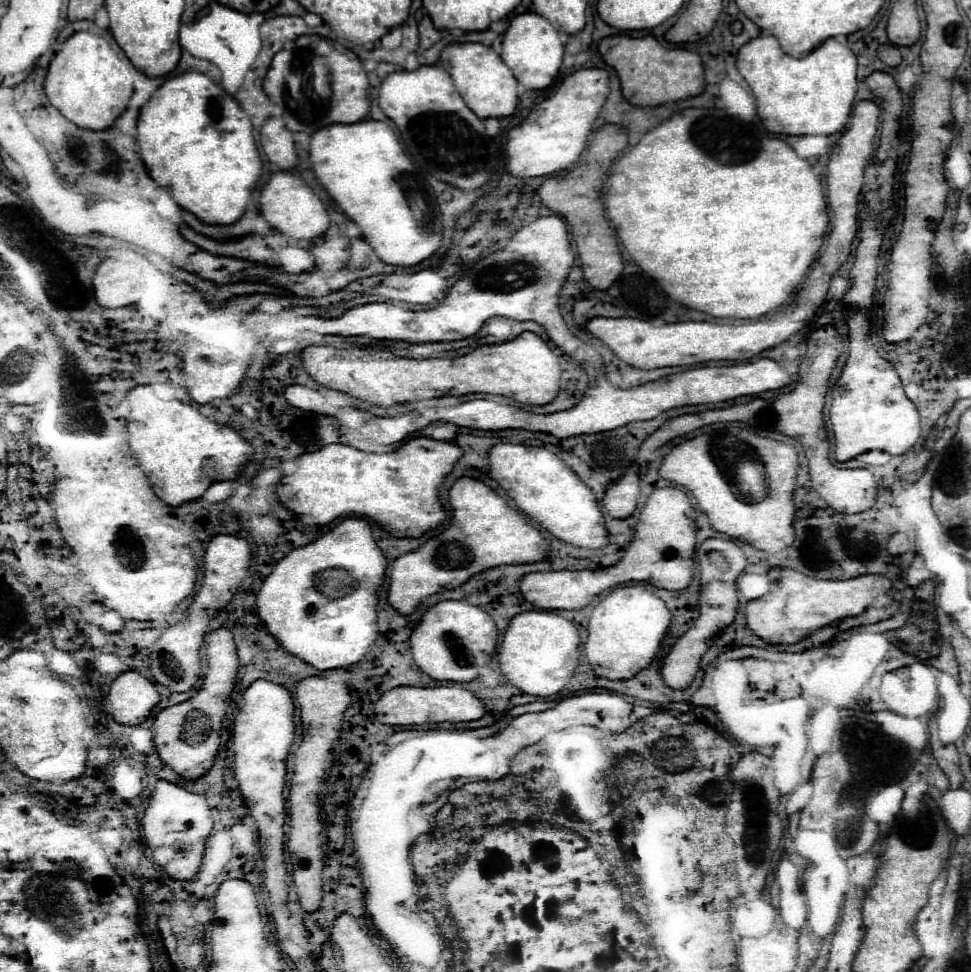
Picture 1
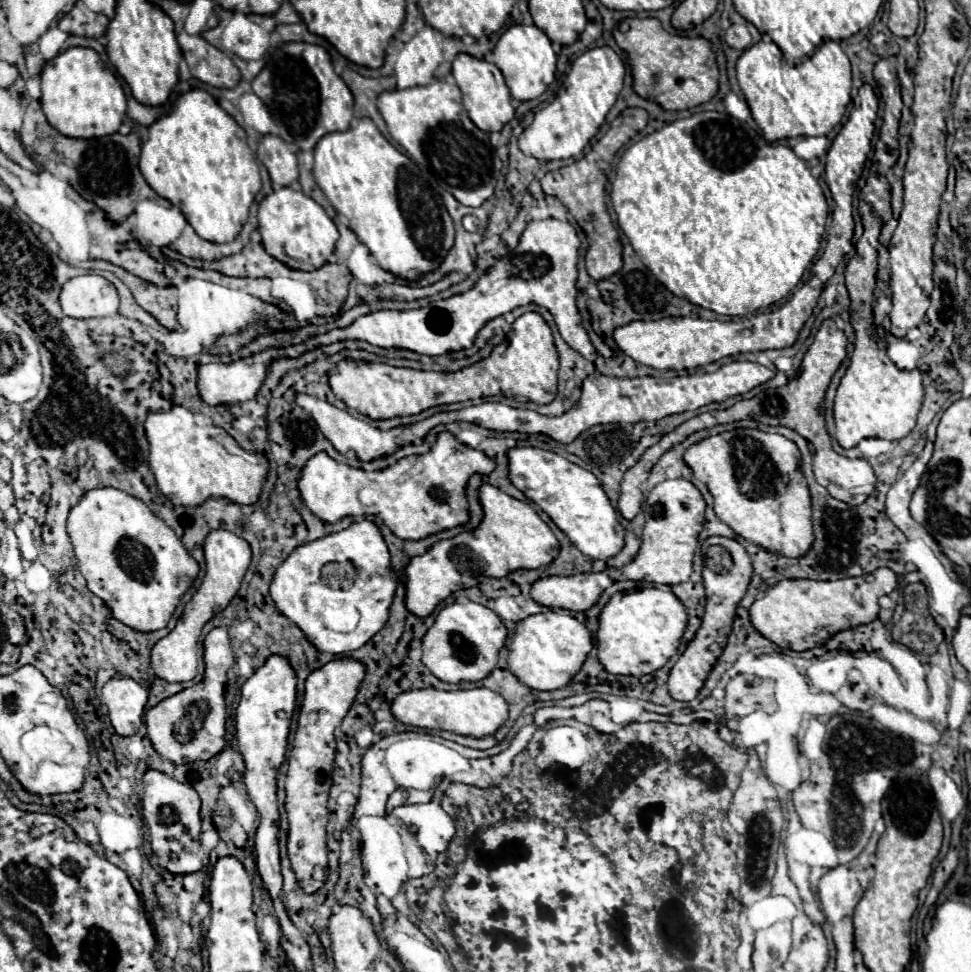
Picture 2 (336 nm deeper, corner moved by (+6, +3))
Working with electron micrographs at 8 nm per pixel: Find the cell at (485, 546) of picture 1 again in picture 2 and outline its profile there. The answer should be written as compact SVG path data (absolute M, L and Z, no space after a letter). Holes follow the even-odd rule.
M484 484L480 488L480 502L484 508L484 520L474 532L458 534L450 540L440 540L426 554L416 556L406 566L406 608L416 616L430 616L440 602L462 588L478 584L478 562L480 580L502 578L520 568L548 566L560 552L560 542L538 512L528 504L520 502L500 488Z

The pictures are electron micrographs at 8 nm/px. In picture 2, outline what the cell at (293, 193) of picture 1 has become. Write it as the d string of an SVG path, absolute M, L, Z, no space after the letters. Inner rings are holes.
M278 188L268 194L258 208L258 232L262 236L264 250L284 262L292 270L318 270L322 268L334 252L334 244L338 240L336 224L324 212L320 204L316 204L310 196L296 192L292 188Z

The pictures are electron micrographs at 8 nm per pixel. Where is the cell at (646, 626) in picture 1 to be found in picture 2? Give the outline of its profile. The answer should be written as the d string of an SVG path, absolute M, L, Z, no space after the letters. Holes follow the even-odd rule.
M644 588L634 592L618 592L600 614L598 660L610 674L652 674L678 652L686 624L688 612L670 590L664 592L660 588Z

